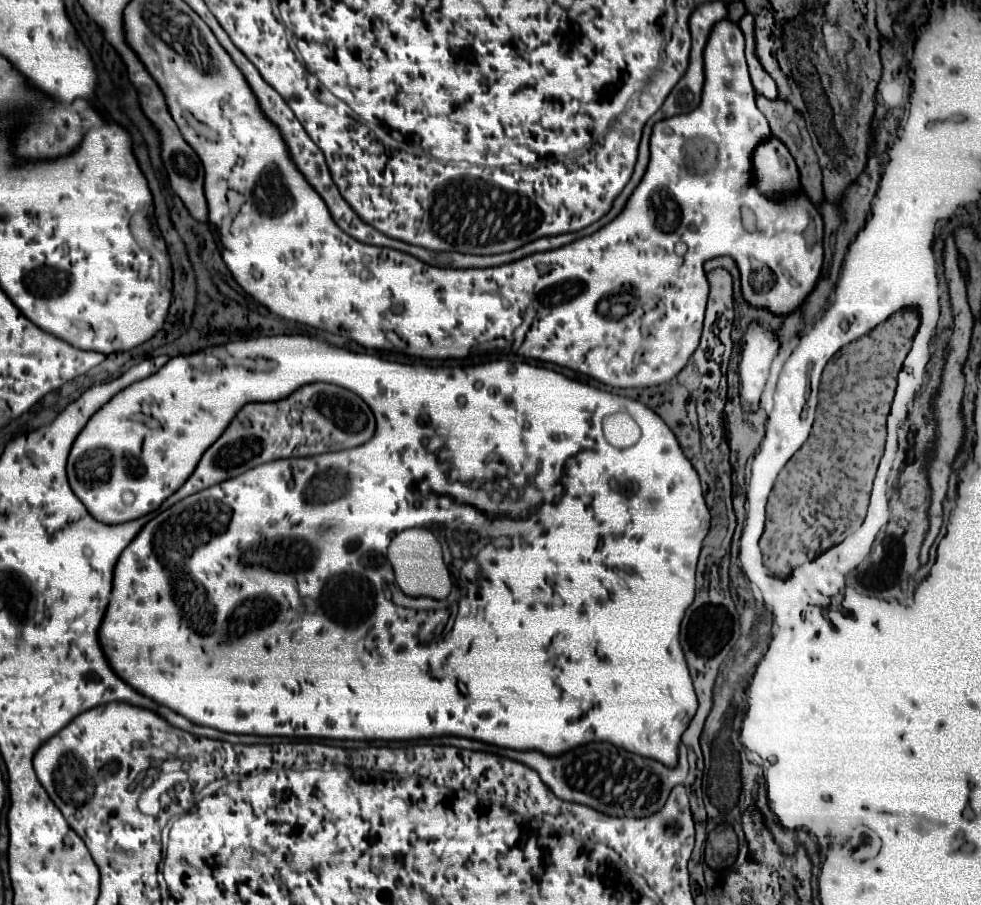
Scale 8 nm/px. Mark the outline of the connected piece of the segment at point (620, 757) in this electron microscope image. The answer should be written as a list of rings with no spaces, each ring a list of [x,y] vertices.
[[[600,741],[574,747],[556,757],[544,755],[540,751],[510,751],[504,747],[500,747],[498,755],[516,759],[536,769],[542,781],[552,789],[556,797],[564,801],[582,803],[596,811],[616,817],[648,817],[656,813],[666,803],[672,787],[684,783],[688,775],[688,759],[684,745],[680,745],[676,767],[666,767],[656,759],[646,759],[626,749],[620,749],[612,743],[600,743]]]

